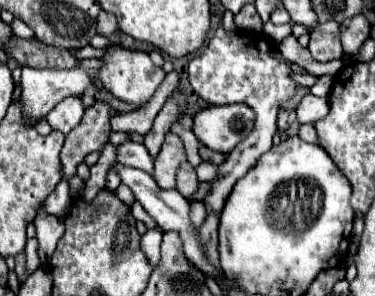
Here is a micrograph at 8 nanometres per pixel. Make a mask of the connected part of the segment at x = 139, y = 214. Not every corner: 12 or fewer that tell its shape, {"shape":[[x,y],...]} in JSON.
{"shape":[[138,201],[131,206],[131,214],[142,221],[147,230],[155,228],[164,233]]}

